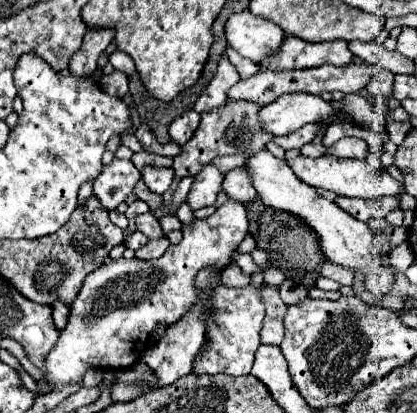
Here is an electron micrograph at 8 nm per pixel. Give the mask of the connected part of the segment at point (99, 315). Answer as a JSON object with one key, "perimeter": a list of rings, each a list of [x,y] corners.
{"perimeter":[[[227,200],[209,218],[183,226],[183,240],[169,246],[157,260],[111,260],[107,256],[99,268],[87,274],[79,294],[71,302],[69,320],[65,328],[59,330],[55,348],[45,356],[45,384],[49,388],[63,388],[81,382],[89,366],[115,370],[135,364],[155,326],[169,326],[197,300],[197,290],[193,286],[197,272],[205,266],[215,266],[219,270],[229,266],[231,252],[245,238],[248,227],[245,206]]]}

